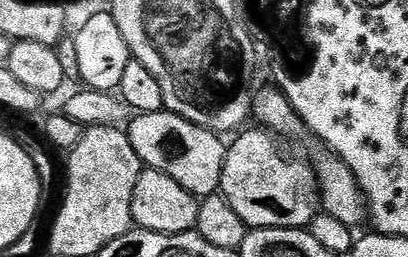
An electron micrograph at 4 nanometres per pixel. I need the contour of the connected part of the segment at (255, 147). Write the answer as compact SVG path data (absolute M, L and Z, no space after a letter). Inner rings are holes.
M247 128L235 143L227 146L227 159L219 190L233 204L237 216L249 228L264 230L297 230L310 227L321 212L319 175L307 162L294 162L279 155L276 135L262 129Z

